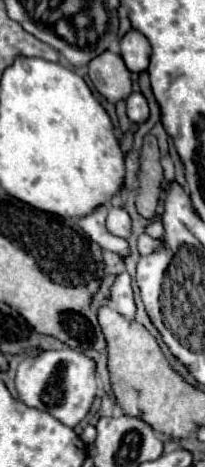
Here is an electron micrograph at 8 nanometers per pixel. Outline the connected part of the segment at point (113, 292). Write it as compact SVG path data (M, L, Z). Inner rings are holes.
M128 272L116 276L110 288L110 302L112 306L126 318L134 318L134 298L132 298L132 284Z

